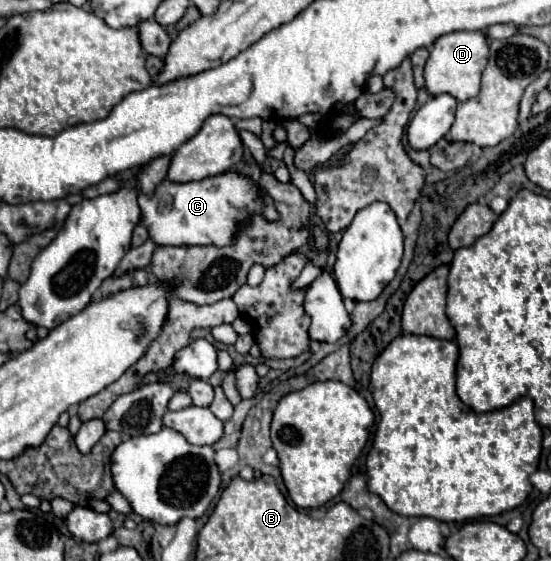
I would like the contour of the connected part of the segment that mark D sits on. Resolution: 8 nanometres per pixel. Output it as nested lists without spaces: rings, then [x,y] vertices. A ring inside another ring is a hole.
[[[455,31],[449,35],[443,35],[435,41],[431,55],[425,63],[425,89],[429,95],[451,95],[457,101],[467,101],[479,93],[481,83],[481,71],[487,65],[489,45],[487,37],[481,31]]]

